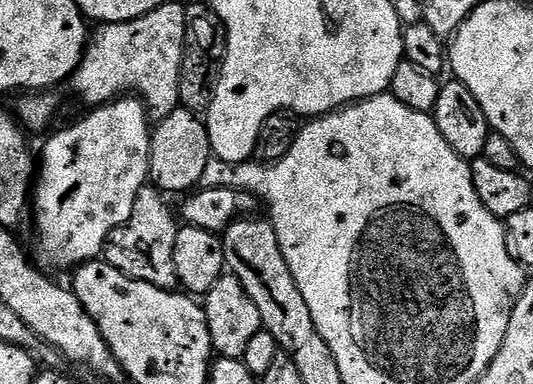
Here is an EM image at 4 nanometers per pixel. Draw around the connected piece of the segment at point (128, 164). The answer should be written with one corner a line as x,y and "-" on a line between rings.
124,95
114,101
109,101
107,105
97,105
91,110
89,117
84,117
81,121
73,123
69,129
64,129
61,133
56,133
44,145
44,154
38,157
38,176
34,181
34,213
36,209
36,253
40,256
39,264
52,269
75,270
77,267
86,264
87,261
95,261
104,252
104,244
108,242
108,236
118,227
130,219
130,211
134,211
134,199
138,199
138,191
149,184
150,178
148,168
150,167
150,147
152,146
152,135
150,132
150,118
148,110
144,108
144,102
132,95

